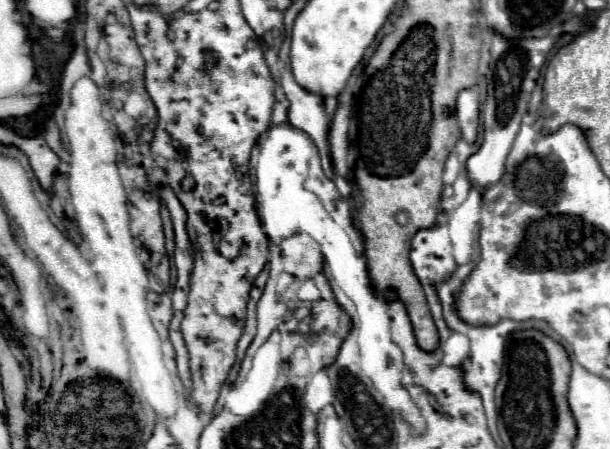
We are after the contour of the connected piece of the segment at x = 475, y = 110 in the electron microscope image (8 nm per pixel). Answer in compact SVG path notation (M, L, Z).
M476 90L460 92L456 114L462 130L462 140L466 140L468 144L474 144L480 128L480 96Z

